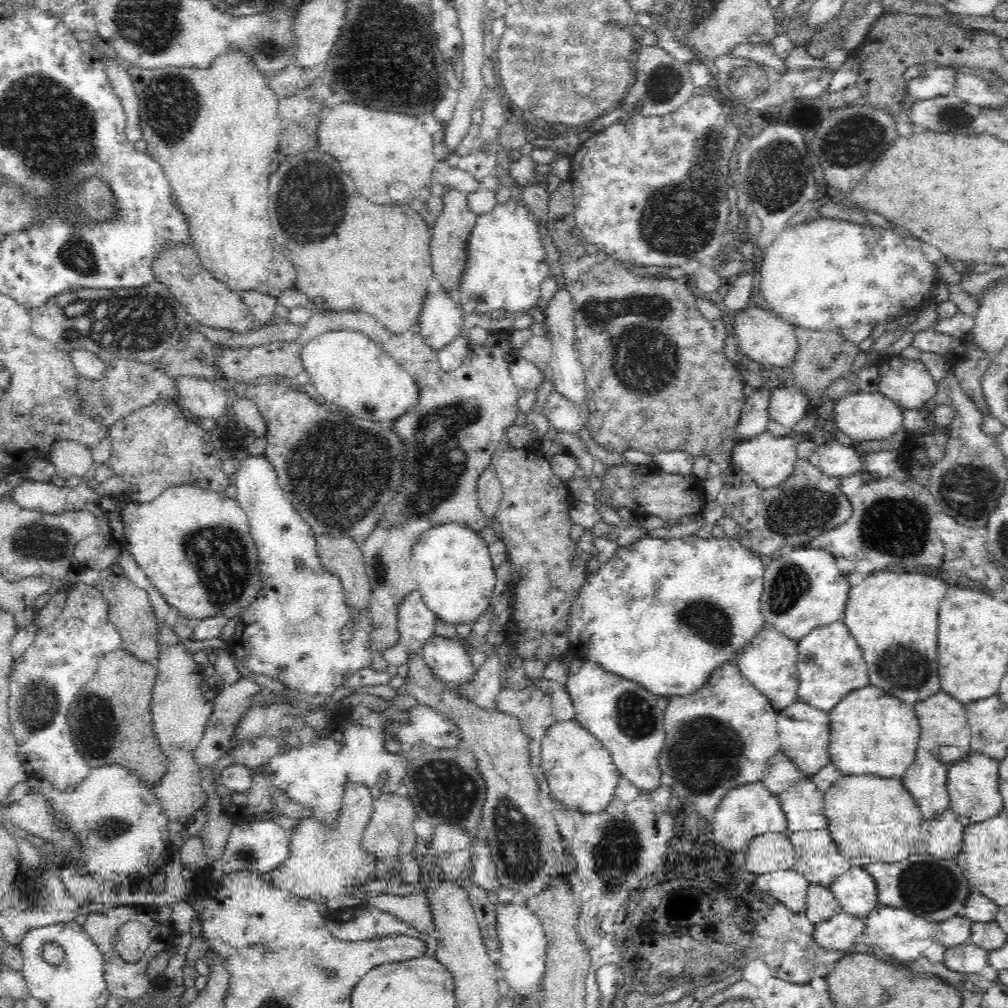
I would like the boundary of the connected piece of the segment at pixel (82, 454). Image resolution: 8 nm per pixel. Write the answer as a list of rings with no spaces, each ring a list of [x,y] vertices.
[[[60,440],[52,450],[49,461],[54,465],[56,475],[68,481],[72,476],[81,479],[95,466],[90,449],[72,440]]]

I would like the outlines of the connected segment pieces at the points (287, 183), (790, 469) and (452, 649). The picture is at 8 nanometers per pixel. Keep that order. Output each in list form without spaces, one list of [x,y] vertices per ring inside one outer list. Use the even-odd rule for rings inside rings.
[[[315,149],[306,154],[298,154],[294,156],[283,157],[279,167],[270,175],[270,220],[272,220],[273,238],[277,241],[280,248],[281,257],[287,257],[294,264],[297,271],[297,280],[295,288],[304,293],[309,300],[320,308],[321,311],[333,310],[350,310],[355,312],[364,312],[372,316],[380,324],[383,324],[387,330],[394,335],[404,335],[414,324],[419,324],[420,314],[424,308],[424,300],[428,296],[428,282],[434,277],[431,264],[431,239],[432,229],[421,218],[420,212],[412,210],[406,203],[395,203],[394,205],[378,206],[372,204],[370,200],[366,200],[360,190],[356,188],[356,184],[352,182],[352,178],[340,168],[337,160],[329,154]],[[326,202],[326,212],[322,215],[322,204]]]
[[[763,432],[750,440],[737,442],[732,450],[731,463],[748,473],[761,489],[776,488],[788,481],[796,470],[796,462],[799,460],[796,446],[798,440],[791,434],[779,437],[772,432]]]
[[[434,634],[424,641],[420,654],[440,684],[451,688],[470,682],[474,676],[476,669],[472,666],[470,652],[466,643]]]

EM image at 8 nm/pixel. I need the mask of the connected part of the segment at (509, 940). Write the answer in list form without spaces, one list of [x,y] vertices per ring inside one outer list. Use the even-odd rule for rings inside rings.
[[[514,901],[496,904],[496,932],[500,939],[501,959],[498,962],[505,972],[505,980],[519,996],[530,998],[542,990],[546,970],[547,938],[538,917],[526,904]]]

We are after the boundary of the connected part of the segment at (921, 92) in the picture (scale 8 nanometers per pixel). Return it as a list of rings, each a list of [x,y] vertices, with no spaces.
[[[928,68],[918,77],[907,81],[907,92],[914,97],[914,100],[946,96],[954,91],[956,78],[958,78],[958,70],[956,68]]]

